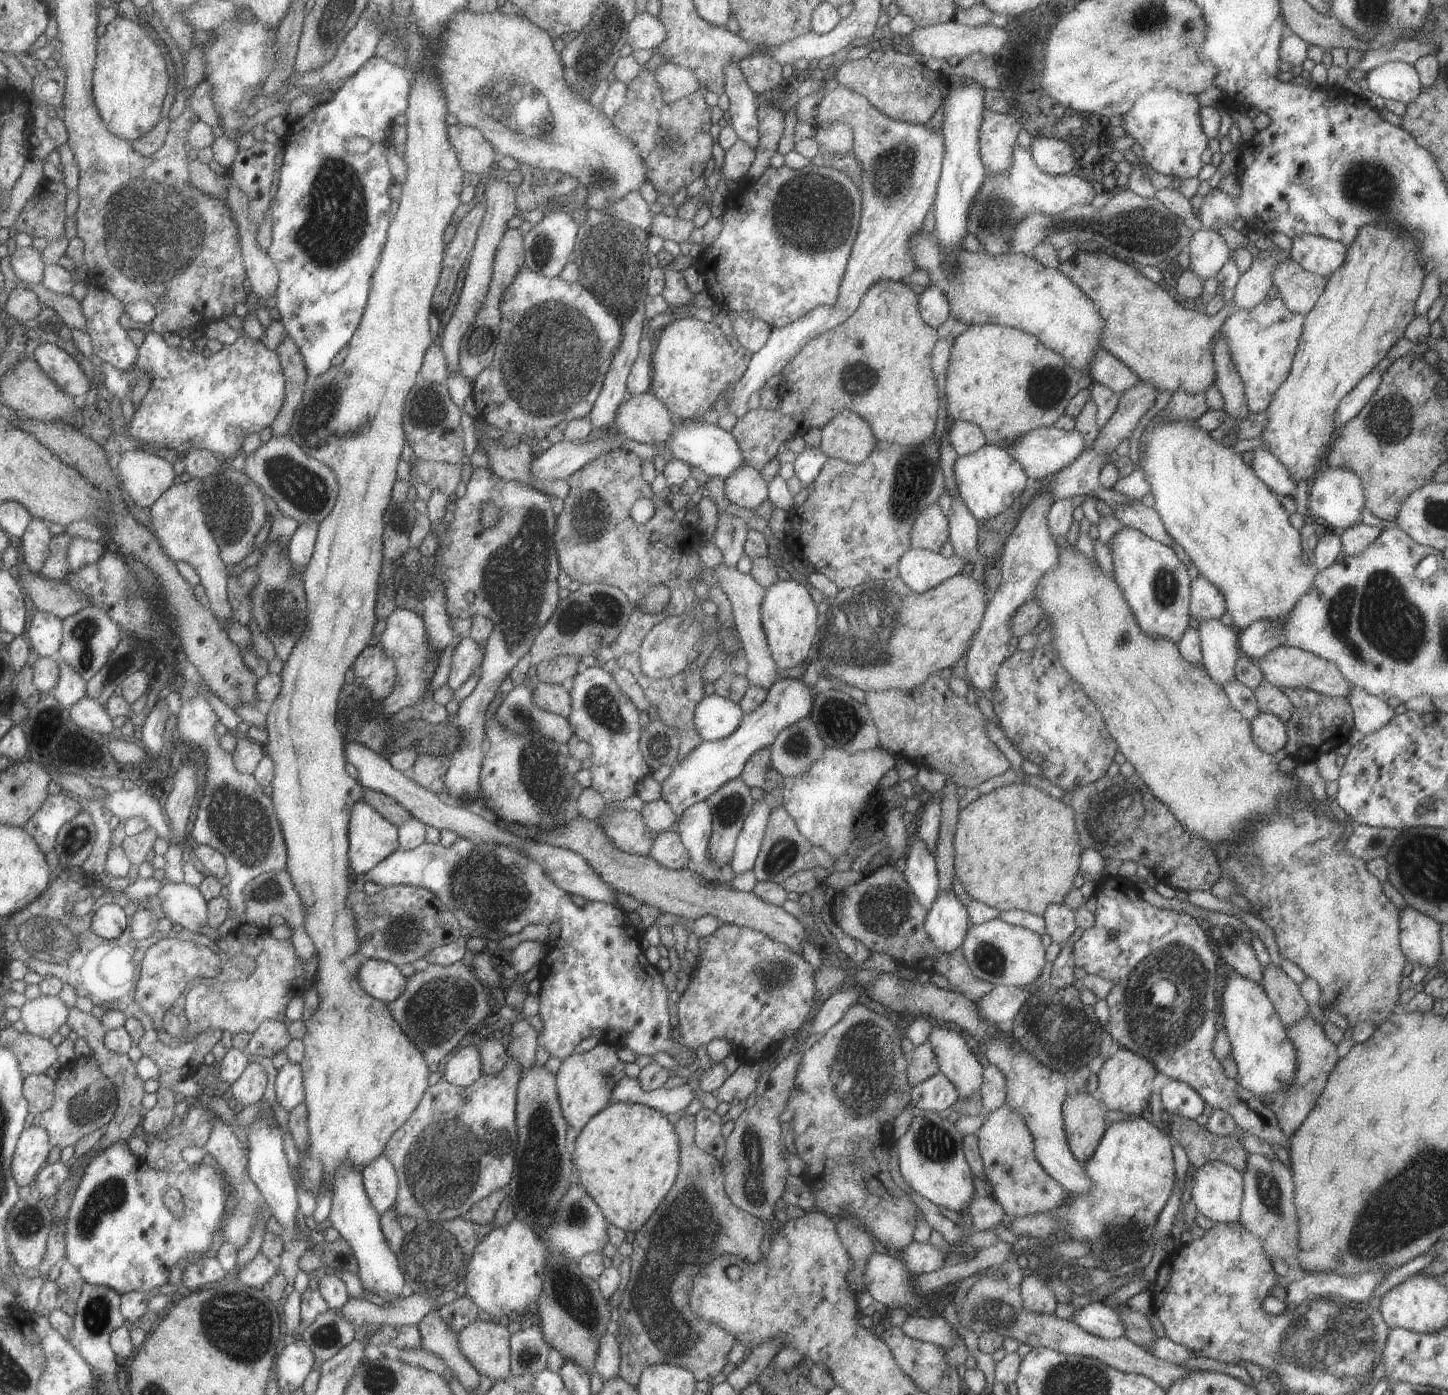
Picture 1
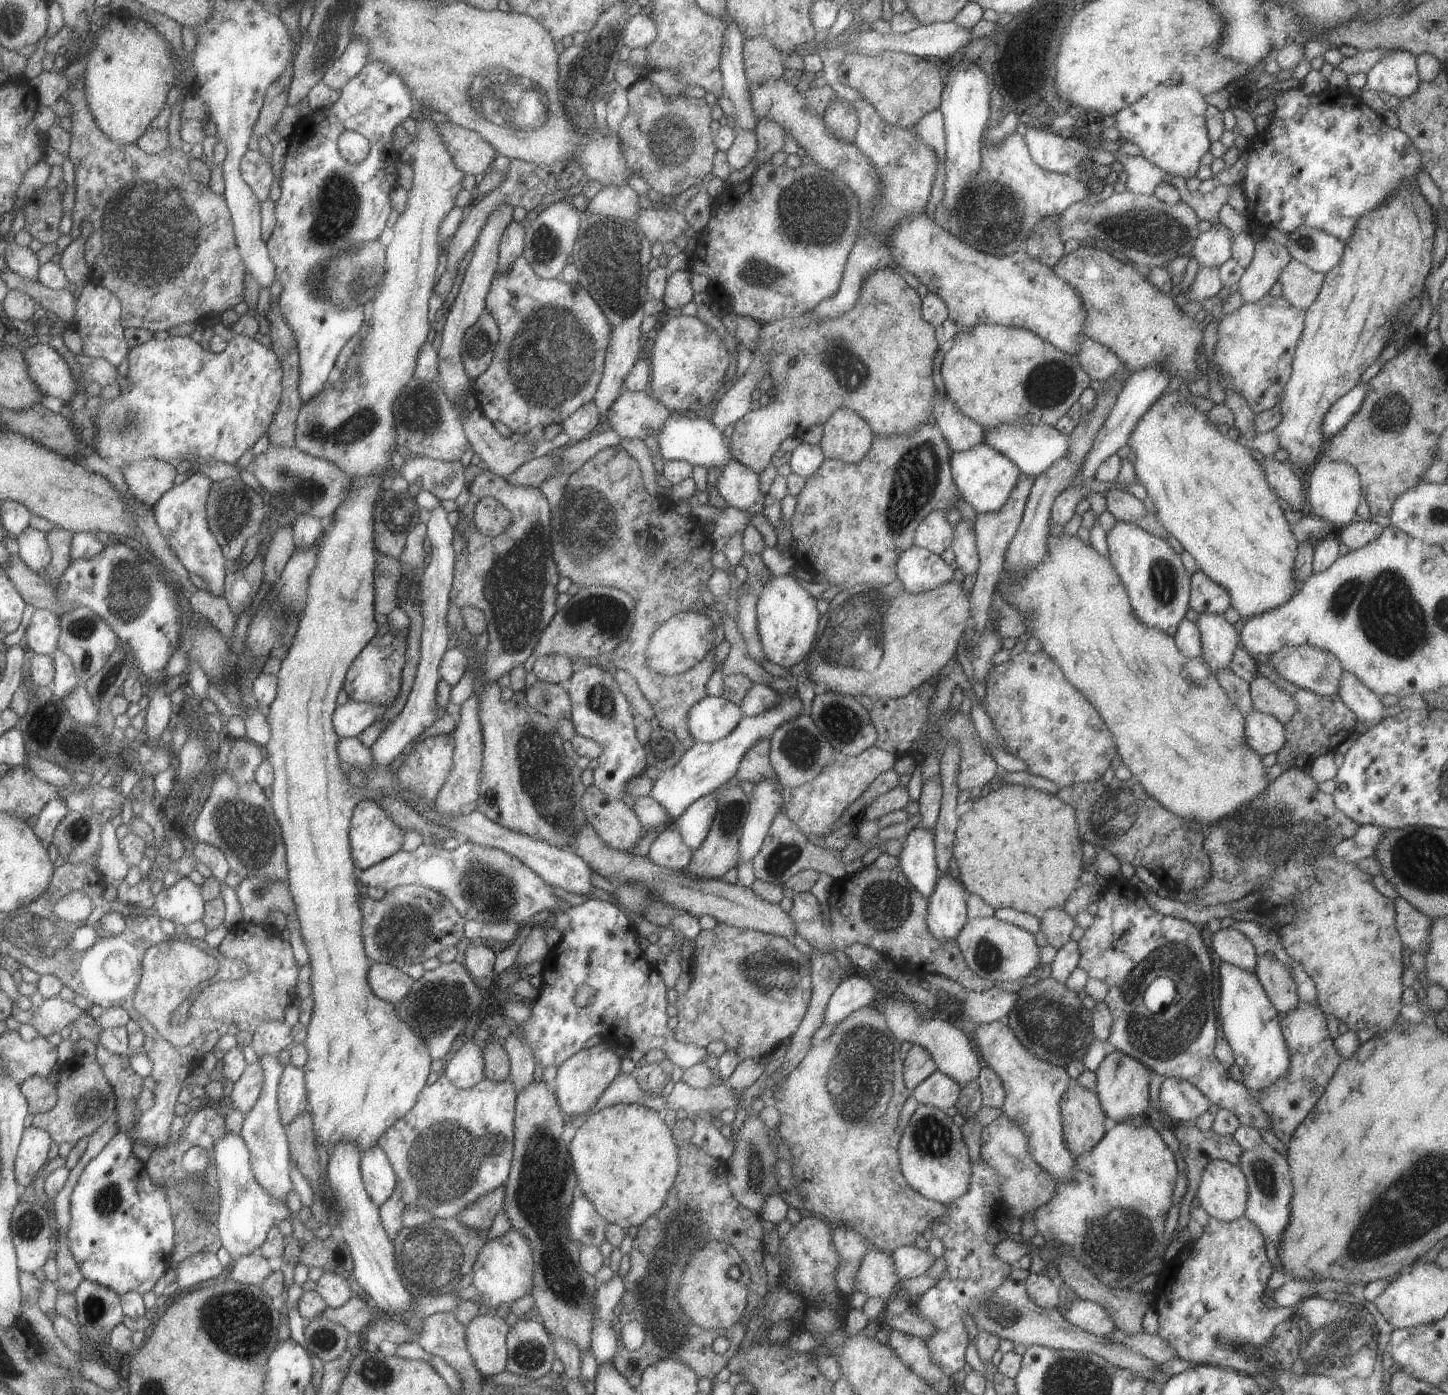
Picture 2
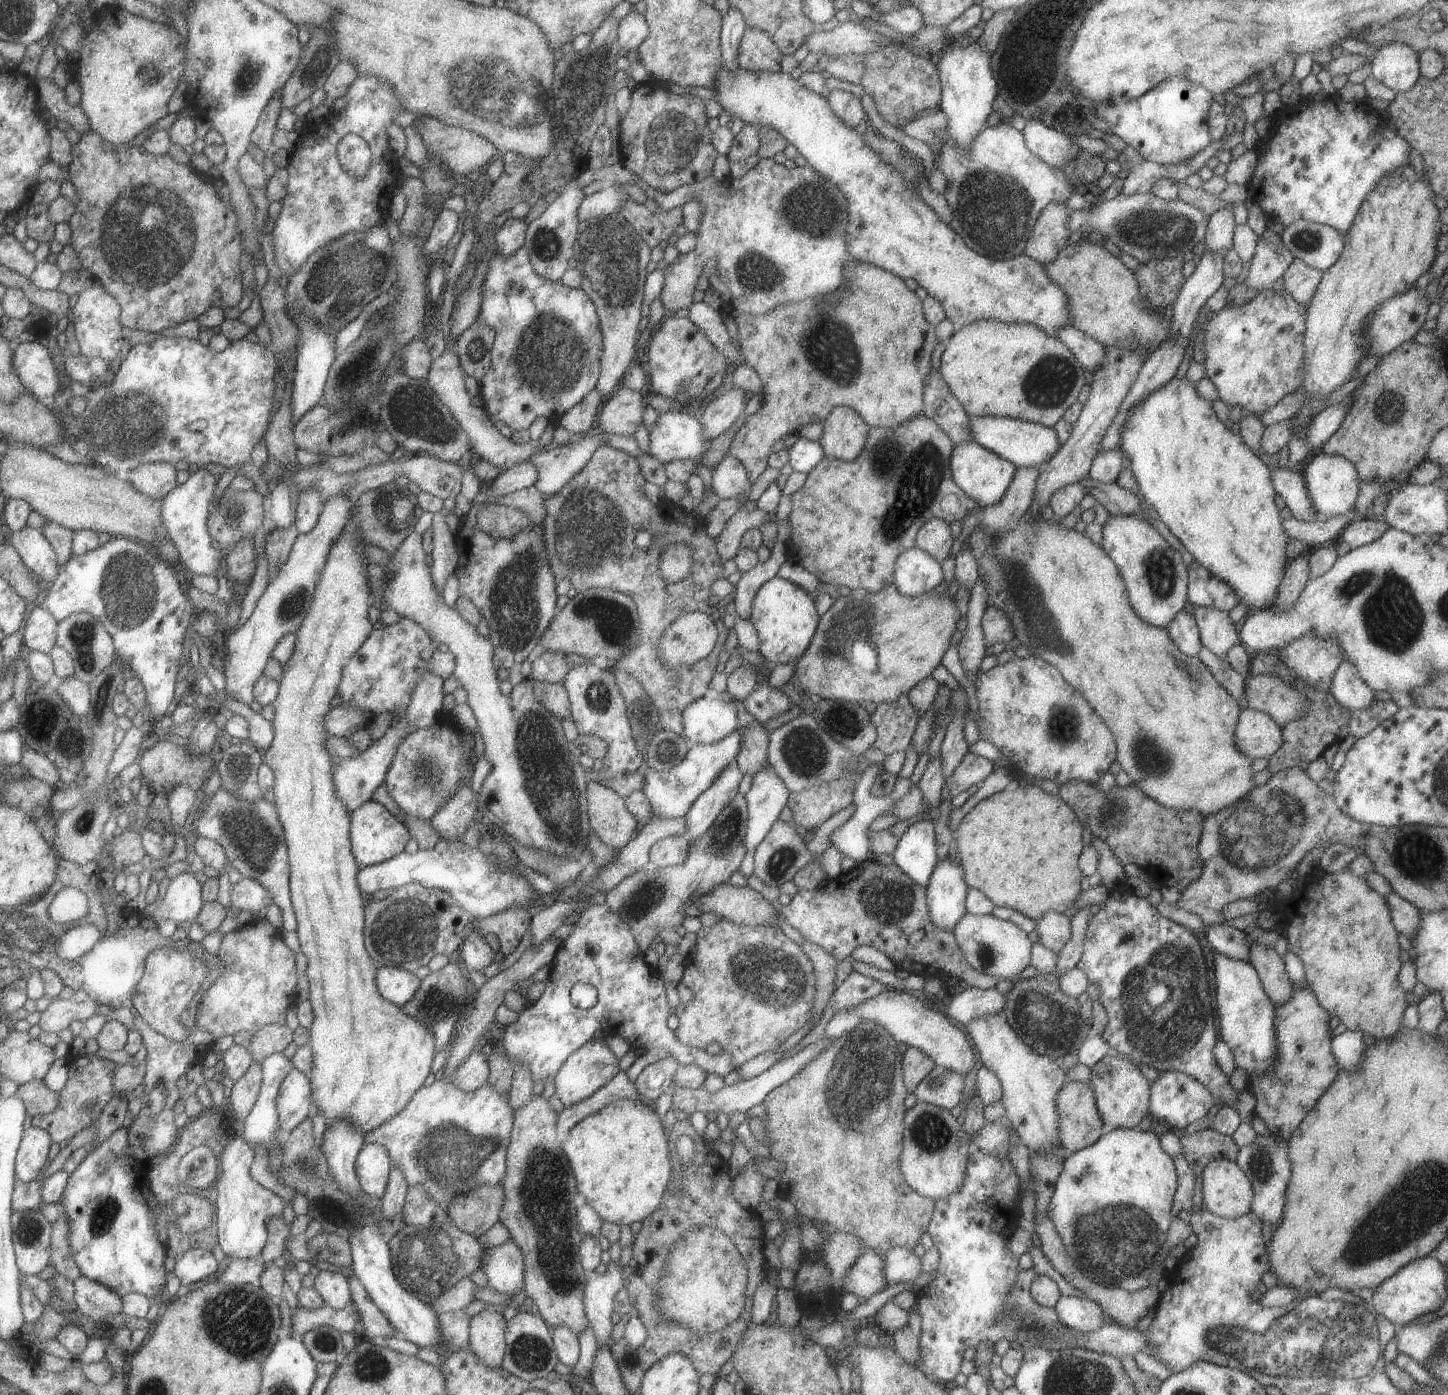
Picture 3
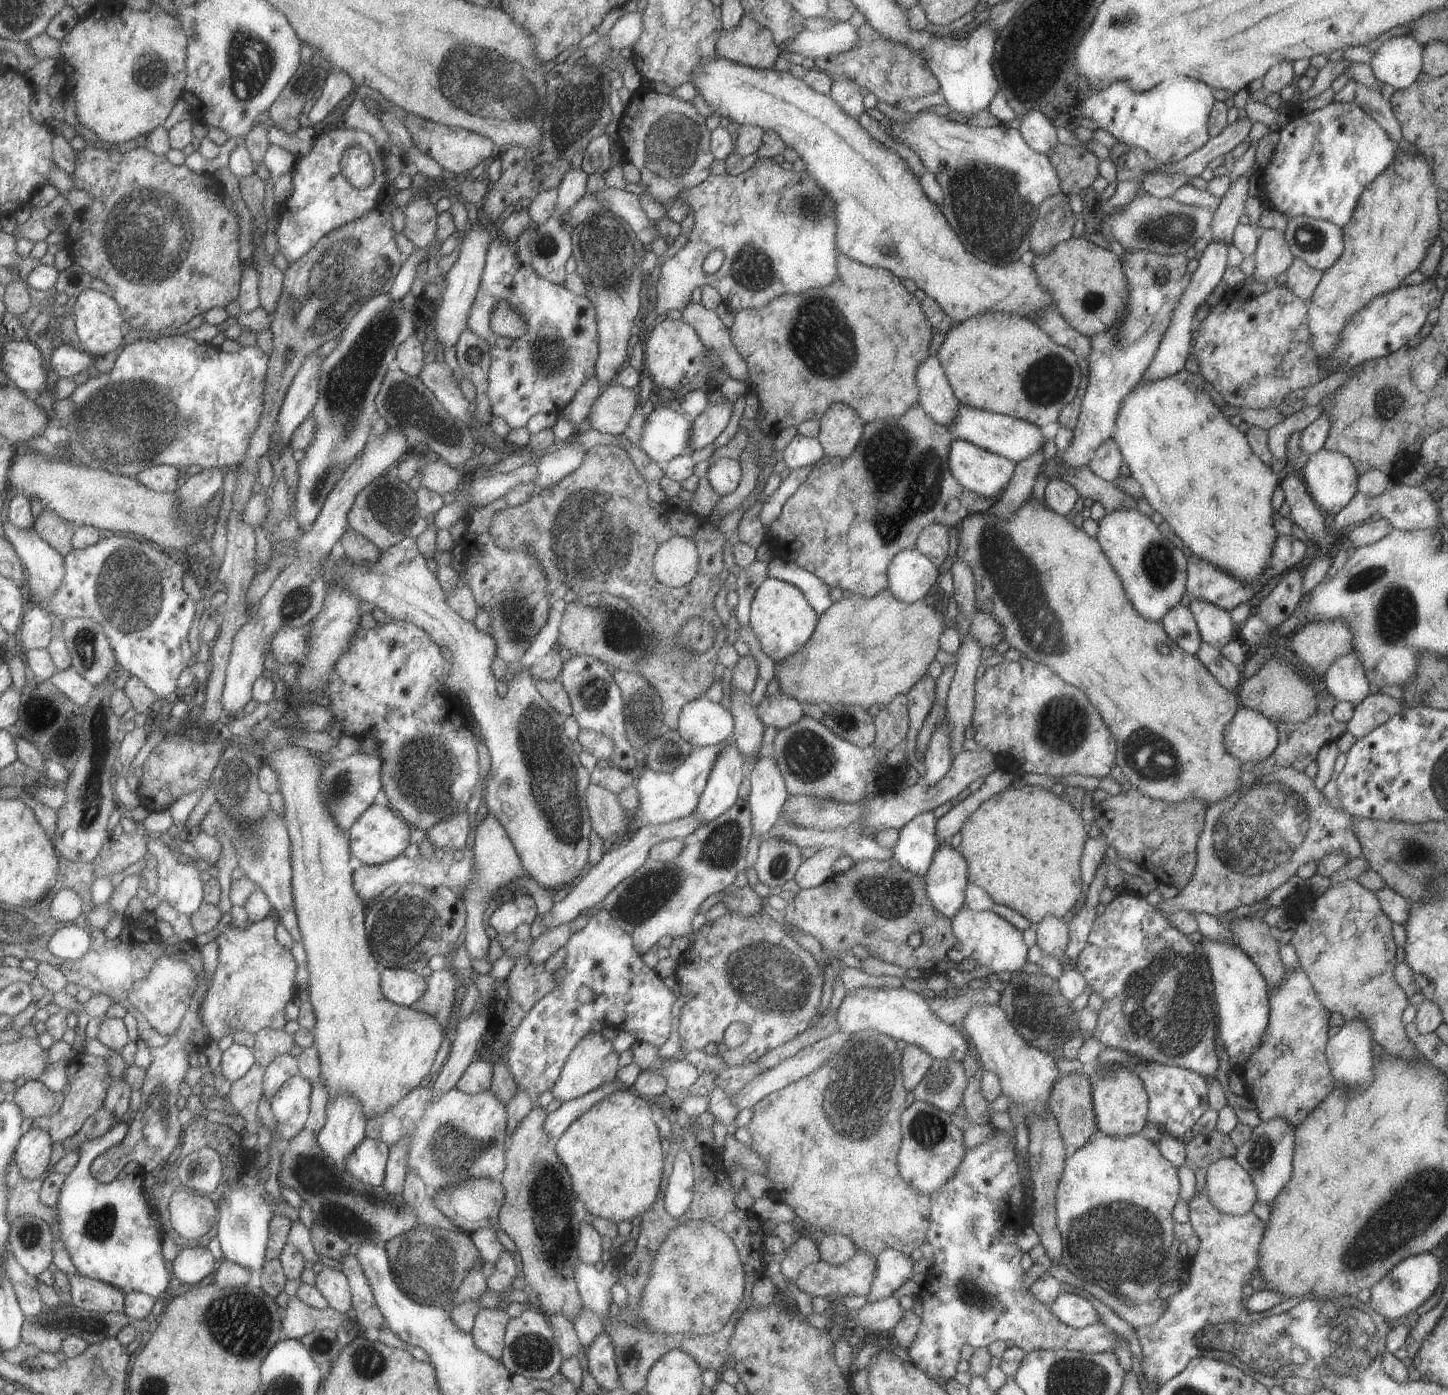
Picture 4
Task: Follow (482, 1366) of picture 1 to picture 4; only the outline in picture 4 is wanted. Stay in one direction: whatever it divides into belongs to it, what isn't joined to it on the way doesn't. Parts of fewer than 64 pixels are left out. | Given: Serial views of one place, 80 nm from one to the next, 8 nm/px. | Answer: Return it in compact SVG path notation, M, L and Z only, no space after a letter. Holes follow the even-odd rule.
M481 1307L474 1316L470 1330L475 1346L491 1358L500 1360L509 1319L510 1316L503 1309Z

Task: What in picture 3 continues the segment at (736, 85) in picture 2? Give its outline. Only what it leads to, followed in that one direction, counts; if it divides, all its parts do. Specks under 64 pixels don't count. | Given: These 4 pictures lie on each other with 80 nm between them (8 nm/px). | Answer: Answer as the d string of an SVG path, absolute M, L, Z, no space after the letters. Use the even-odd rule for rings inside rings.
M729 6L727 12L721 17L720 25L720 56L721 67L727 70L735 69L738 66L736 61L736 48L741 35L745 30L743 15L735 7Z

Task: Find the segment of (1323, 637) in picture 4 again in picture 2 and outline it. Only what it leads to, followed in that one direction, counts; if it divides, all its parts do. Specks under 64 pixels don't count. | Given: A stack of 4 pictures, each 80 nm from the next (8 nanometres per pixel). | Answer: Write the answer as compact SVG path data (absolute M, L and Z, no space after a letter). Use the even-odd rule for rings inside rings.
M1304 644L1280 648L1265 659L1268 662L1268 673L1272 677L1283 677L1295 686L1321 696L1329 696L1337 692L1342 666L1339 659L1333 656L1331 652Z

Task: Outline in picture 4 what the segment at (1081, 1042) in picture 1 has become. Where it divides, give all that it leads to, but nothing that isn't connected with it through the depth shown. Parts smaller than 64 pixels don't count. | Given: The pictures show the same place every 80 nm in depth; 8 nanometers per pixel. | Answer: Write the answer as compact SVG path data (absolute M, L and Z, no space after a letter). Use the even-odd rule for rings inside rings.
M1015 971L1010 974L1010 979L1005 985L1005 988L1000 992L1000 999L998 1005L1005 1011L1007 1018L1011 1021L1011 1024L1015 1027L1015 1030L1035 1048L1050 1052L1057 1047L1061 1049L1065 1039L1069 1038L1069 1035L1078 1029L1077 1022L1078 1016L1070 1009L1069 1002L1061 994L1058 988L1058 980L1054 980L1052 977L1044 973L1026 974L1021 971Z

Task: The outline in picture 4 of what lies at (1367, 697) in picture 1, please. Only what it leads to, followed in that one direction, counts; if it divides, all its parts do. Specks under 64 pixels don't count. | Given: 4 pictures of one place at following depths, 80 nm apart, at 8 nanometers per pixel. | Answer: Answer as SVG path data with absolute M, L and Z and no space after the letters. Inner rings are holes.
M1351 651L1339 656L1322 674L1325 688L1337 700L1356 705L1369 694L1369 684L1359 657Z

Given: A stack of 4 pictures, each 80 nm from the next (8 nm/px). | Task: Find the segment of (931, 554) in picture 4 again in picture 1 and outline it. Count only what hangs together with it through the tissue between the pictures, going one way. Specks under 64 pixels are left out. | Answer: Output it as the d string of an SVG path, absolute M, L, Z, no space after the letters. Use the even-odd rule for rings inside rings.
M937 503L924 508L913 521L910 532L911 548L938 552L948 540L948 520Z

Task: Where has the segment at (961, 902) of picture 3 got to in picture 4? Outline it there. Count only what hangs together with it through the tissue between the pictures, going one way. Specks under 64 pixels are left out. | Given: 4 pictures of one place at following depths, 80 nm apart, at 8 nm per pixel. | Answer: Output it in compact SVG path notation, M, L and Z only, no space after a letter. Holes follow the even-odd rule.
M948 842L938 843L923 876L927 898L933 908L949 920L964 904L969 883L967 869L959 847L952 848Z

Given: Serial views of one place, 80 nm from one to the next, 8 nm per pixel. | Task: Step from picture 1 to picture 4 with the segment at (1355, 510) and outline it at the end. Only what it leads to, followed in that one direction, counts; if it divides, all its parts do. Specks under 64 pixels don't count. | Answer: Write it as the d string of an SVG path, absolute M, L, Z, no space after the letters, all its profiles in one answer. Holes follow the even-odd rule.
M1323 448L1311 453L1303 467L1303 481L1306 490L1321 512L1328 518L1339 512L1356 493L1355 485L1358 475L1348 456L1339 451Z

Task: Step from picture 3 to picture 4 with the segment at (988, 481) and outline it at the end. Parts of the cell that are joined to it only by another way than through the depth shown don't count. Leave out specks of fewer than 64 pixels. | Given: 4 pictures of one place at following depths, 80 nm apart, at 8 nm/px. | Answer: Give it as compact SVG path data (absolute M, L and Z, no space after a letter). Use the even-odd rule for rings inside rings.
M953 438L949 443L948 467L953 478L979 496L990 497L1003 490L1014 466L1008 458L970 442Z

